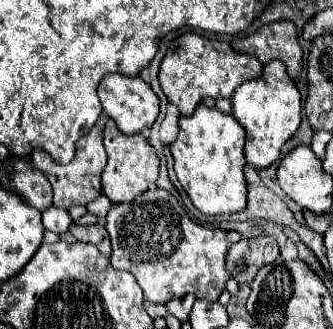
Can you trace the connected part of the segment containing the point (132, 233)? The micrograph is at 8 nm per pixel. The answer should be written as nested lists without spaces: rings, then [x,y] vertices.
[[[148,189],[146,193],[138,195],[130,203],[112,205],[106,217],[106,231],[110,233],[110,239],[112,239],[114,253],[110,257],[110,263],[114,265],[114,269],[130,271],[136,277],[138,285],[142,287],[144,299],[150,303],[162,303],[162,305],[166,305],[170,299],[176,299],[188,293],[196,295],[196,299],[218,301],[218,297],[222,295],[230,279],[224,269],[226,251],[232,243],[240,241],[240,233],[236,231],[222,231],[222,229],[212,231],[190,221],[190,217],[178,205],[174,195],[170,195],[164,189]]]

